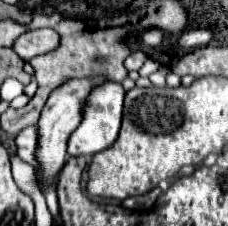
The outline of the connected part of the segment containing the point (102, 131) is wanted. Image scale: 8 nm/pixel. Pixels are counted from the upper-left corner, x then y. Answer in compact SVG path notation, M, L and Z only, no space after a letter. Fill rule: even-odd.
M108 82L106 86L100 86L98 90L92 92L92 96L88 98L88 108L84 112L82 124L72 132L72 136L68 140L68 154L70 156L86 155L92 157L96 152L114 144L114 140L118 138L120 122L122 122L124 96L126 96L126 90L118 82Z

